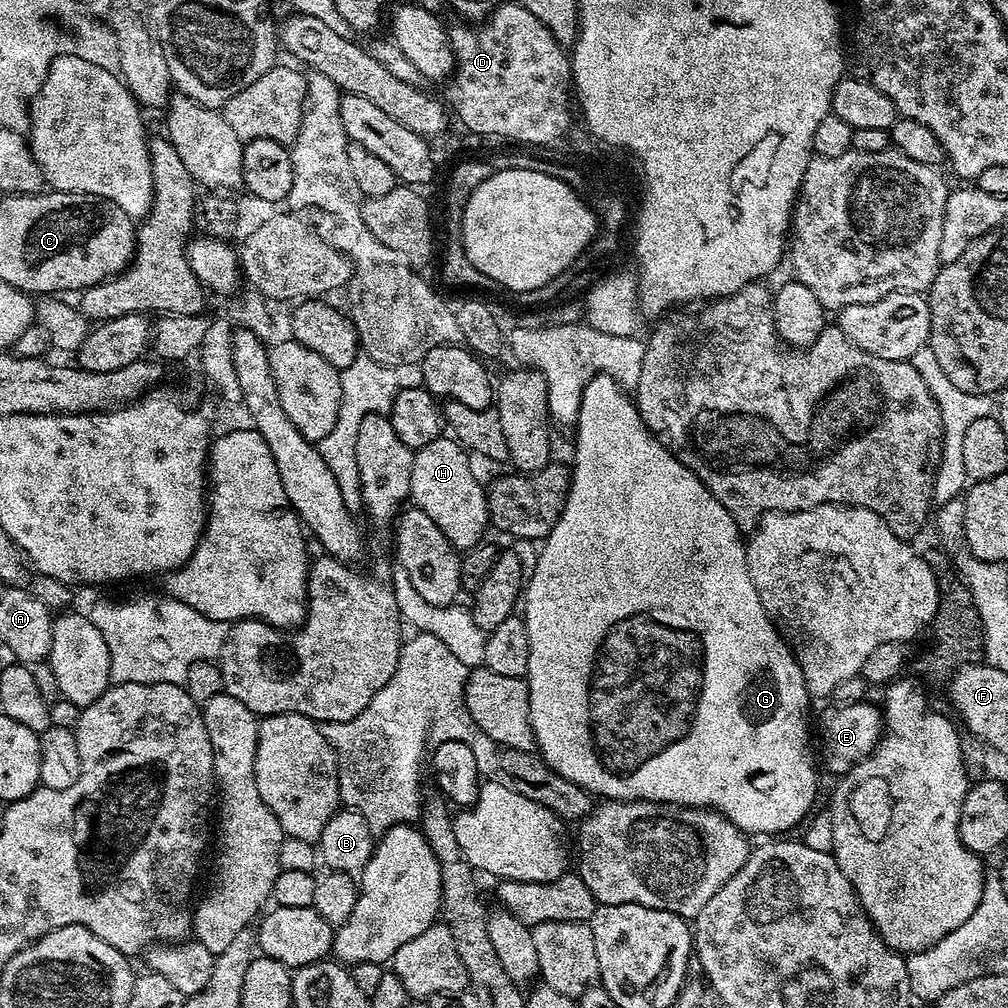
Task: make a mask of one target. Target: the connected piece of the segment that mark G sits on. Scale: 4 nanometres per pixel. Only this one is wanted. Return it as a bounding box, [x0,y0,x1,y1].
[522,374,818,834]

